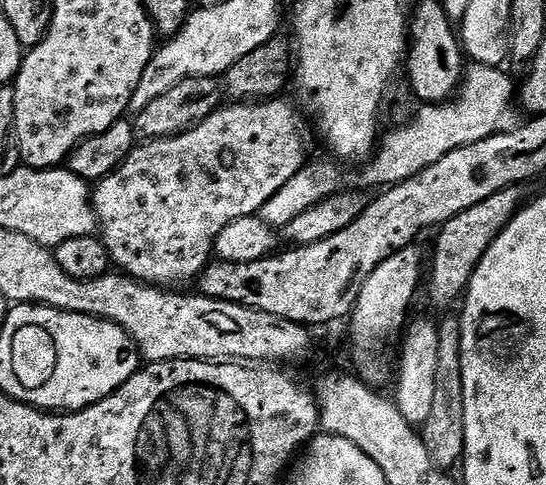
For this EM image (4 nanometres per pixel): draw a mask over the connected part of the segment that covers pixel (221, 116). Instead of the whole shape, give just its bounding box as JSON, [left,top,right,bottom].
[92,97,312,285]

